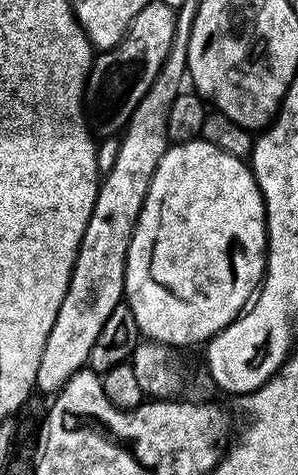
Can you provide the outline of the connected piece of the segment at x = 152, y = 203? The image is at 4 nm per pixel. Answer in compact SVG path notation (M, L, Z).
M202 138L186 140L184 144L171 144L167 152L157 162L157 170L153 174L153 182L149 182L149 194L145 194L145 202L141 206L141 214L137 218L137 226L133 230L133 238L129 242L127 261L125 262L125 286L123 294L129 310L133 310L133 318L137 322L140 333L148 340L156 340L172 349L187 348L190 344L206 345L218 332L225 330L250 305L263 283L263 273L267 270L267 211L261 190L251 173L248 161L242 156L234 156Z

